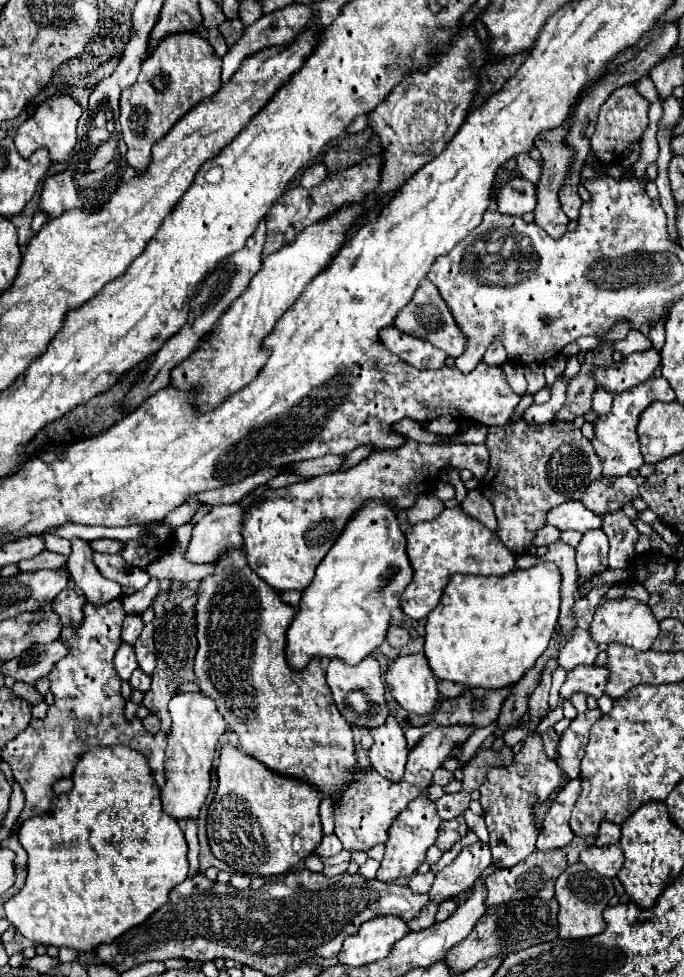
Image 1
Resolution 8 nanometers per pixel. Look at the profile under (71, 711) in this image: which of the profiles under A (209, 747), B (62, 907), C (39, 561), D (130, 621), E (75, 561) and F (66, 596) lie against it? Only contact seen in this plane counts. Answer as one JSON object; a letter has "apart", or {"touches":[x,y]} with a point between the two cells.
{"A":{"touches":[164,762]},"B":{"touches":[121,745]},"C":"apart","D":{"touches":[121,628]},"E":{"touches":[103,603]},"F":{"touches":[80,623]}}

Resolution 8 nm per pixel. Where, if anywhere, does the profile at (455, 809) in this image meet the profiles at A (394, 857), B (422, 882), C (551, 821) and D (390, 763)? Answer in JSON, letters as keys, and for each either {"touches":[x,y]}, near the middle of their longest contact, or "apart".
{"A":{"touches":[437,811]},"B":"apart","C":"apart","D":"apart"}

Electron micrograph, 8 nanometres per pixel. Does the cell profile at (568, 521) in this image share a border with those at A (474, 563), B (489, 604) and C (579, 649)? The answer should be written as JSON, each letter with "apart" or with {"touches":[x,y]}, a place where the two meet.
{"A":"apart","B":"apart","C":"apart"}

